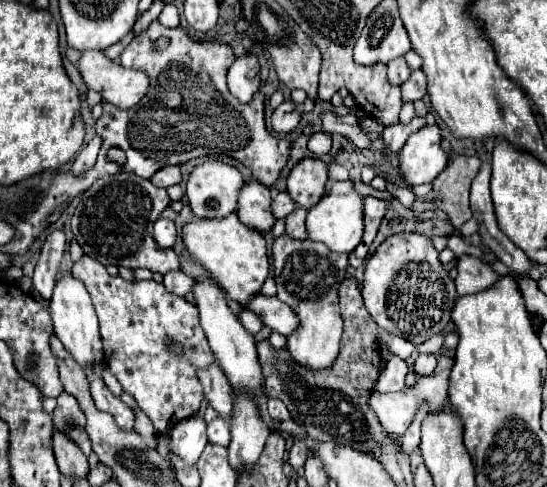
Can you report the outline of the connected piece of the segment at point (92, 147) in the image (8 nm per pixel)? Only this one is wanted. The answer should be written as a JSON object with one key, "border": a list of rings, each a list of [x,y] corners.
{"border":[[[95,134],[95,136],[93,136],[93,138],[91,138],[91,140],[89,140],[81,150],[79,150],[77,158],[73,160],[71,170],[73,170],[75,174],[83,174],[83,172],[87,172],[87,170],[95,164],[99,148],[101,148],[101,138]]]}

